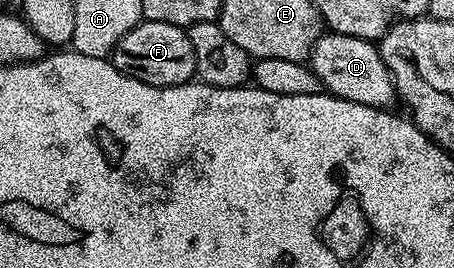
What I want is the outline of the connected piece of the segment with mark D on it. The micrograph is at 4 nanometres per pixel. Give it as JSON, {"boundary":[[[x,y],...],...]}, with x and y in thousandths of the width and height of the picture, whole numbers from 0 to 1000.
{"boundary":[[[718,116],[694,157],[676,235],[703,291],[714,340],[764,381],[791,381],[800,396],[855,407],[863,392],[857,384],[874,358],[866,280],[852,261],[839,213],[839,183],[824,153]]]}

